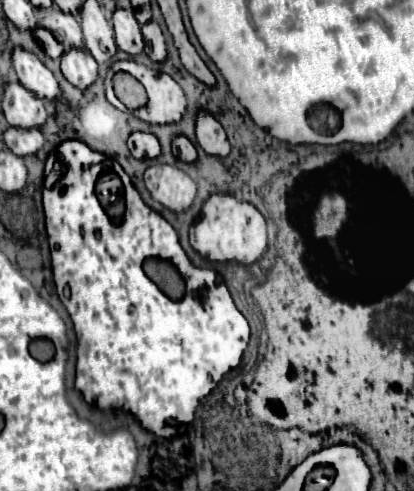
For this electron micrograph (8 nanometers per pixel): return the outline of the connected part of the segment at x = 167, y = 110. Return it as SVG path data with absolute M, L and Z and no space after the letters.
M114 60L114 70L130 72L148 92L148 104L132 110L136 118L152 124L168 124L178 122L186 112L186 96L176 80L168 74L156 72L134 60Z

